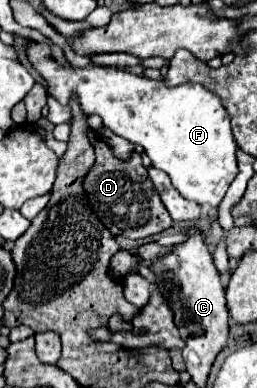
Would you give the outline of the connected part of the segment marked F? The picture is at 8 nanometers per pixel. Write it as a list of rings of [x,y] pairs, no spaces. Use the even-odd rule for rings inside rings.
[[[41,43],[31,45],[27,55],[47,81],[47,91],[53,93],[61,105],[67,105],[69,97],[77,95],[83,113],[101,115],[107,129],[145,149],[151,163],[169,175],[173,187],[185,199],[211,207],[221,203],[239,169],[229,115],[219,97],[197,83],[167,87],[161,79],[151,81],[143,75],[131,75],[113,67],[61,67],[53,59],[51,49]]]

